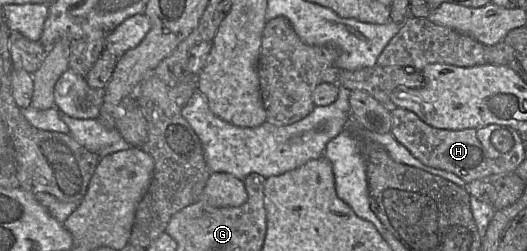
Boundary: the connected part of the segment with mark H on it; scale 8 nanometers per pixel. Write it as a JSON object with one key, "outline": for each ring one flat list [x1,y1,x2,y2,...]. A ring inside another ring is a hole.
{"outline":[[395,108,391,133,395,139,426,166,454,173,466,183,492,178,492,161,477,138,476,129,442,130,423,122,415,113]]}

